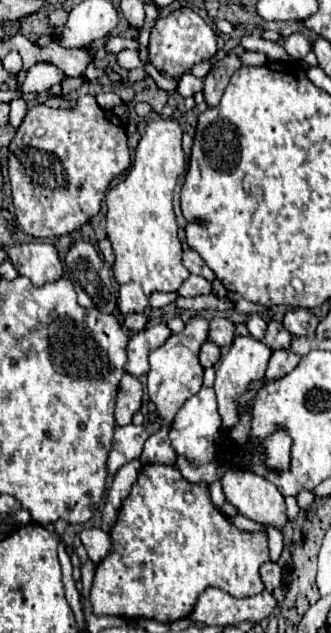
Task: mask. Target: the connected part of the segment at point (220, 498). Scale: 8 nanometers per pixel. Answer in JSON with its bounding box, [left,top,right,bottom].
[209,479,225,509]

